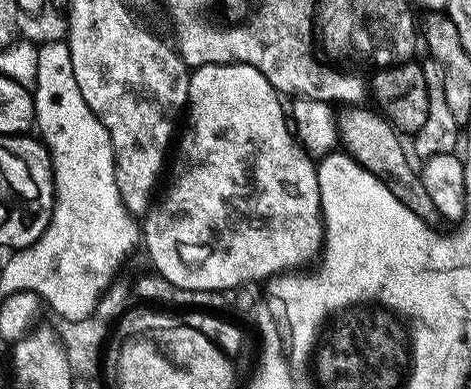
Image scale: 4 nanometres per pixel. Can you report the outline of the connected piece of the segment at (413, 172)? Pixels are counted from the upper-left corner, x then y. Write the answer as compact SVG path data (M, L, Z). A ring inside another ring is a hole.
M364 105L343 106L336 115L338 122L338 137L343 150L349 154L358 165L370 171L385 182L389 190L413 214L425 222L435 224L439 220L438 208L425 190L419 170L410 163L409 152L404 151L397 129L380 113L366 109Z

